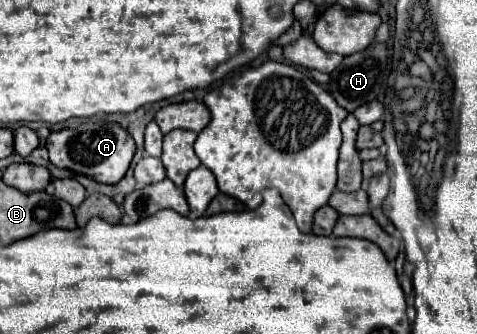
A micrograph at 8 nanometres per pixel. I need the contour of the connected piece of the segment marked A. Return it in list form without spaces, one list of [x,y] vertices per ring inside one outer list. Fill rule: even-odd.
[[[110,121],[82,123],[78,129],[54,131],[54,133],[50,133],[50,137],[46,141],[46,149],[50,153],[50,161],[56,167],[70,169],[78,175],[86,175],[86,177],[90,177],[98,183],[106,183],[106,185],[114,185],[126,175],[130,161],[136,153],[132,135],[126,129],[122,129],[118,123],[110,123]]]

